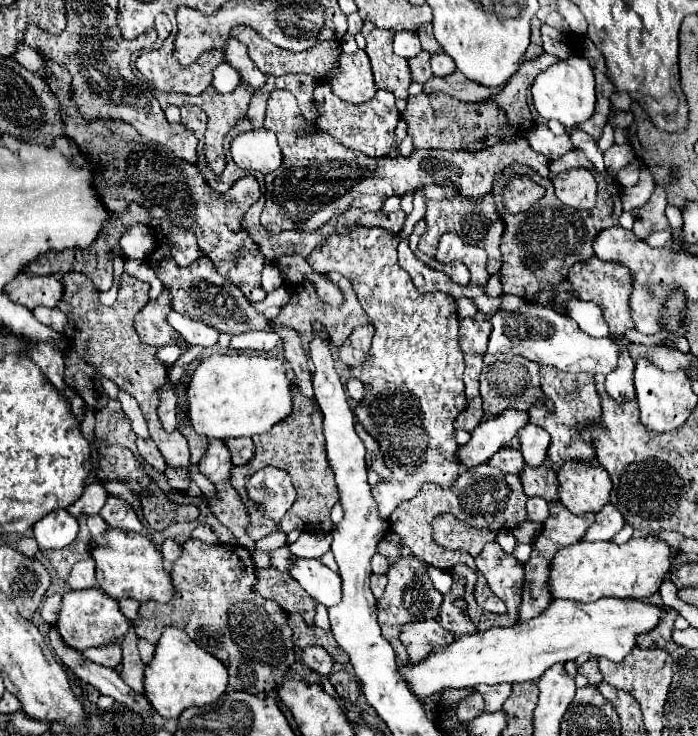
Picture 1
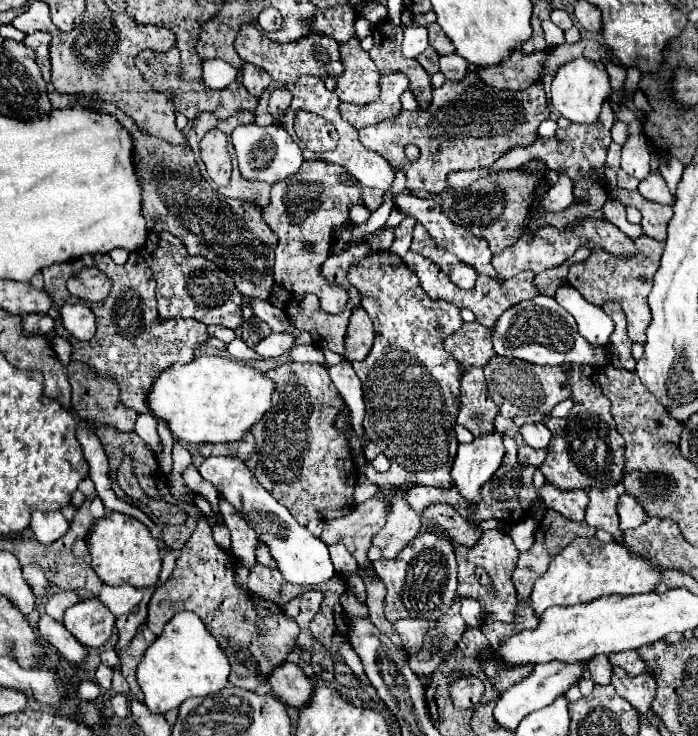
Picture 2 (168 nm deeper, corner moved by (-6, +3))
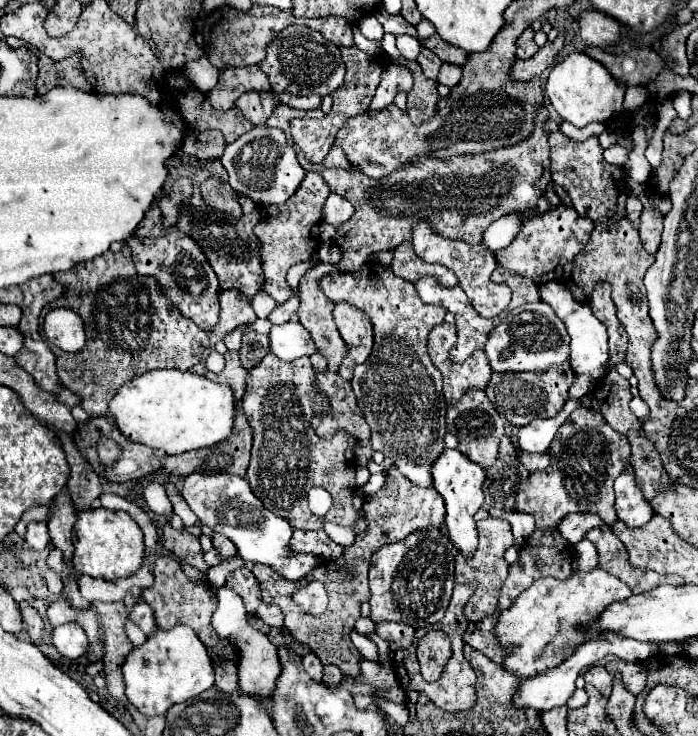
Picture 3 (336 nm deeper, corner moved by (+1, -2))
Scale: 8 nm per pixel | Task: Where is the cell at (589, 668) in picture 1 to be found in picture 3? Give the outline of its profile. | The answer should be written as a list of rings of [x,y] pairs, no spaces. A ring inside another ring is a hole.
[[[595,665],[595,667],[587,669],[583,673],[583,679],[585,679],[585,683],[591,683],[603,697],[611,695],[611,681],[613,681],[613,677],[607,673],[607,669],[603,665]]]

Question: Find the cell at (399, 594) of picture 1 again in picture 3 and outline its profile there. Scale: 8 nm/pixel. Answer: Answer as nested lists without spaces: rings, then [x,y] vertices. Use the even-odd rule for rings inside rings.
[[[439,527],[417,529],[407,539],[383,545],[371,555],[369,587],[371,587],[371,619],[403,621],[413,629],[435,625],[441,621],[455,585],[455,553],[453,543]]]

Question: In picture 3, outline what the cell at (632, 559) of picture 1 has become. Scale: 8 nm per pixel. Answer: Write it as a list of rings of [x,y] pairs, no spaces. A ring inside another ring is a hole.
[[[595,567],[591,573],[575,569],[565,581],[553,577],[537,579],[537,583],[523,591],[513,605],[503,609],[497,617],[493,633],[505,649],[501,667],[513,675],[519,675],[521,679],[531,679],[547,669],[559,667],[569,655],[573,655],[577,645],[583,643],[579,627],[595,623],[607,605],[629,597],[629,587],[599,567]]]

